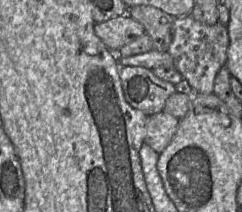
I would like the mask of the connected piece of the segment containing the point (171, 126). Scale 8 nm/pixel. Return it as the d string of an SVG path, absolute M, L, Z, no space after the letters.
M162 111L148 117L144 142L158 154L162 153L173 139L180 120Z

